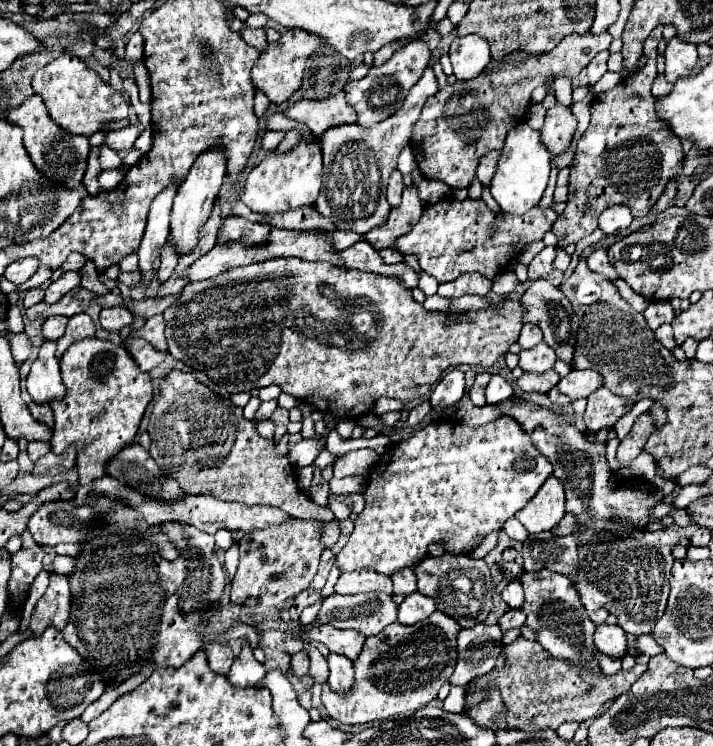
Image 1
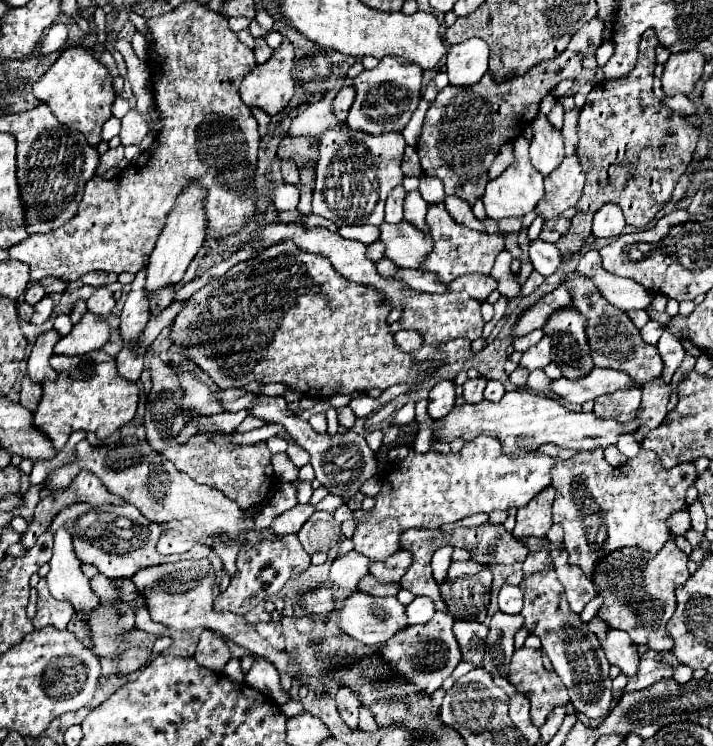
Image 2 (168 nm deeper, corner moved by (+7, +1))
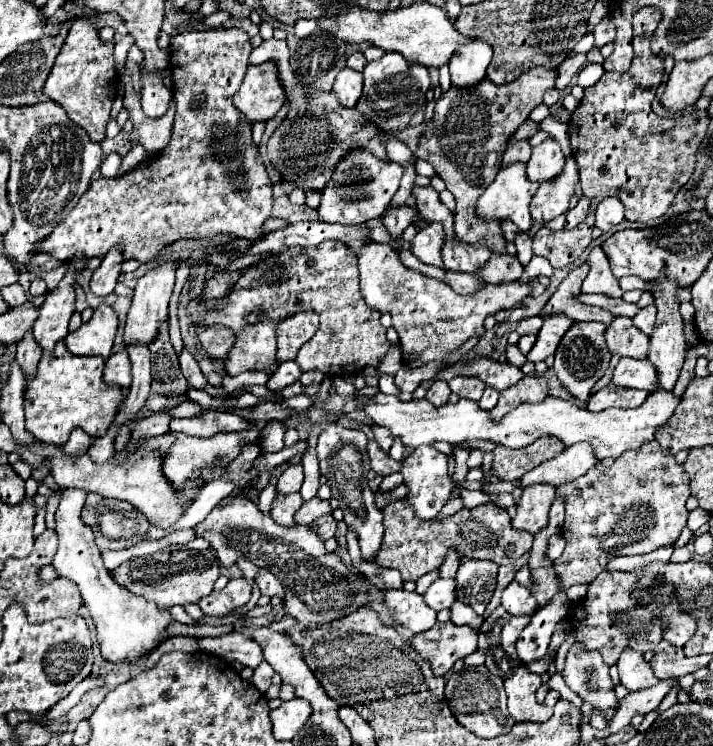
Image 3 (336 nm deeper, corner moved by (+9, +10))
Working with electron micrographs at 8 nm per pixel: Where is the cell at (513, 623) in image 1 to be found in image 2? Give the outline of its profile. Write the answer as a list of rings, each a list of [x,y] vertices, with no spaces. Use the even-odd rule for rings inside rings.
[[[497,611],[489,623],[487,635],[487,651],[483,669],[493,677],[507,677],[507,665],[511,661],[511,653],[515,653],[515,633],[523,627],[521,615],[507,615]]]

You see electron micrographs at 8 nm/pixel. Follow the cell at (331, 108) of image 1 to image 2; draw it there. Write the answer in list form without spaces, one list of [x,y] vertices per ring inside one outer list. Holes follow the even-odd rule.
[[[345,79],[345,83],[343,83],[343,87],[339,89],[339,93],[337,93],[337,97],[335,97],[335,101],[333,101],[333,107],[335,107],[335,115],[341,119],[341,121],[345,121],[345,117],[347,117],[347,113],[349,113],[349,109],[351,109],[351,105],[353,105],[353,99],[355,99],[355,87],[353,87],[355,83],[353,83],[353,79]]]

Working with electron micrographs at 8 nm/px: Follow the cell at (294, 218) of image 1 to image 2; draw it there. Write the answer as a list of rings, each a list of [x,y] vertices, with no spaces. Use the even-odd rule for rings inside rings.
[[[359,225],[359,227],[341,227],[337,231],[341,237],[349,237],[349,239],[357,239],[365,245],[371,245],[375,241],[379,241],[379,227],[371,227],[371,225]]]

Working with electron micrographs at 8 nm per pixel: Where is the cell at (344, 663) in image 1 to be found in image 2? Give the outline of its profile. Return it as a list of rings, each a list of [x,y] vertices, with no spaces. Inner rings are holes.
[[[341,687],[337,691],[337,709],[347,727],[351,729],[359,727],[359,699],[347,687]]]

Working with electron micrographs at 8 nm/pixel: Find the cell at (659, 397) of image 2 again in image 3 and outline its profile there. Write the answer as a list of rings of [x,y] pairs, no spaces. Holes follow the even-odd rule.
[[[657,280],[657,290],[653,292],[655,306],[657,306],[657,322],[651,334],[651,350],[649,350],[647,360],[657,370],[655,390],[671,390],[675,386],[683,360],[685,360],[685,352],[687,352],[687,344],[683,338],[683,318],[679,314],[679,302],[675,300],[675,288],[677,284],[673,284],[671,280]]]

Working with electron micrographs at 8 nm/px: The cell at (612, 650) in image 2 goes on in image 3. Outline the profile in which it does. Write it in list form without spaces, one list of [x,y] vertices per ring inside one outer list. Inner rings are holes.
[[[625,648],[619,656],[617,668],[619,668],[621,684],[625,688],[629,688],[631,692],[659,684],[659,678],[653,676],[649,664],[643,660],[643,654],[637,652],[637,650]]]

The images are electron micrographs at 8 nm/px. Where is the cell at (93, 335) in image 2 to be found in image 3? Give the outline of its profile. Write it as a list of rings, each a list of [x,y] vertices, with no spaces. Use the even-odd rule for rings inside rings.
[[[99,304],[89,322],[65,336],[69,352],[79,356],[111,356],[113,338],[117,334],[117,314],[111,306]]]

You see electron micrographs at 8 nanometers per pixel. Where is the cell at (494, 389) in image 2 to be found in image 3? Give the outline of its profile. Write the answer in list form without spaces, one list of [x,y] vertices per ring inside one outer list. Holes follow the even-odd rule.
[[[487,386],[485,388],[485,392],[483,392],[483,398],[479,400],[479,406],[481,408],[485,408],[485,410],[491,410],[491,408],[495,408],[497,406],[497,400],[499,400],[499,390],[495,390],[495,388],[491,388],[491,386]]]

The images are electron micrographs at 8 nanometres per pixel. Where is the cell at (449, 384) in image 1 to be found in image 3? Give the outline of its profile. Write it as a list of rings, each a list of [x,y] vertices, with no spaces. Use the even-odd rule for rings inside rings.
[[[435,380],[433,386],[427,390],[425,400],[429,400],[429,402],[435,404],[435,406],[443,406],[443,404],[447,402],[449,394],[451,394],[451,390],[449,390],[447,382],[445,382],[445,380]]]

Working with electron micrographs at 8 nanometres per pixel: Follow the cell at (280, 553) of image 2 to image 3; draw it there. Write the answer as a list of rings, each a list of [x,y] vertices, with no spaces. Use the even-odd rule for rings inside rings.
[[[233,578],[223,590],[213,590],[209,596],[199,600],[199,608],[207,616],[225,616],[231,610],[249,602],[255,582],[247,578]]]

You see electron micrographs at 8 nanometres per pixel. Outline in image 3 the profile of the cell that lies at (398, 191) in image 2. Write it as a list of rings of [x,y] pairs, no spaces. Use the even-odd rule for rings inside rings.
[[[389,206],[381,216],[381,222],[393,238],[401,238],[401,232],[413,222],[413,208],[409,206]]]

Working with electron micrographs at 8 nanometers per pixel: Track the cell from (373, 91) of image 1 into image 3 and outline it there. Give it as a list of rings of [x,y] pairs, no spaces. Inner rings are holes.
[[[387,52],[381,60],[369,62],[363,70],[363,94],[355,108],[369,118],[383,132],[401,132],[409,126],[411,116],[417,106],[425,100],[425,92],[429,90],[429,72],[421,64],[409,64],[401,54]]]

